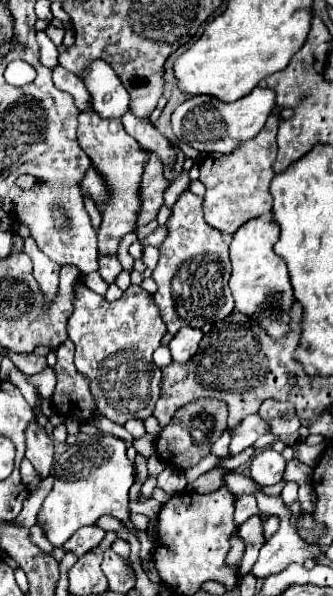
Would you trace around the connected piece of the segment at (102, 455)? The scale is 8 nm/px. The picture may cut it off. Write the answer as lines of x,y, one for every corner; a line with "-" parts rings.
104,434
98,438
86,438
70,446
52,468
54,488
46,496
40,512
38,526
52,546
64,546
64,542
82,526
96,524
100,516
110,514
120,522
130,522
128,490
132,486
132,464
126,456
126,446
120,438

